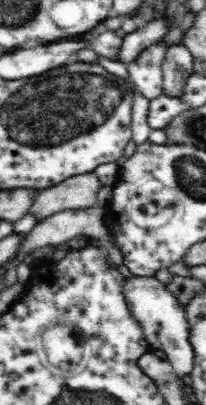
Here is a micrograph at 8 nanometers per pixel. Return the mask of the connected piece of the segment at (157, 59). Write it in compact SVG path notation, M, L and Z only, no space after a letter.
M164 43L150 45L125 65L131 82L148 100L158 98L163 93L162 63L167 47Z

